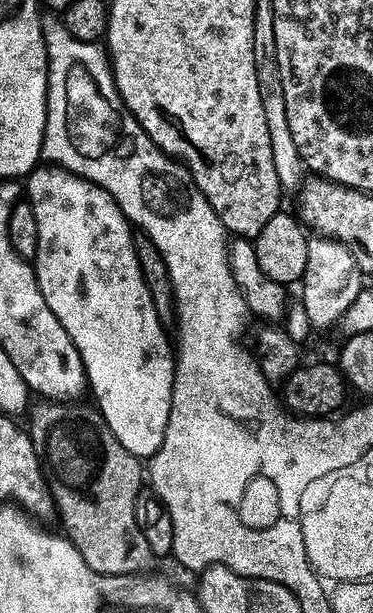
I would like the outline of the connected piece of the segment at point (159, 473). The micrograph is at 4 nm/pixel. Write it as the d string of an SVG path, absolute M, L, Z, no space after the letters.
M47 18L43 22L43 34L47 43L47 125L43 139L43 160L48 165L66 168L75 176L80 176L83 180L92 180L97 186L104 188L115 199L117 206L127 215L132 225L142 235L151 239L153 246L160 251L161 258L168 267L172 290L175 292L179 344L177 340L173 406L169 414L165 442L158 454L151 457L149 461L150 487L155 495L161 498L161 502L173 518L173 538L175 539L173 558L185 569L195 572L194 574L201 574L211 567L224 565L249 581L271 581L285 586L290 592L295 588L295 540L299 540L299 524L295 524L295 504L299 504L299 492L303 492L303 484L307 484L307 480L315 480L315 476L323 476L323 472L331 472L331 468L339 468L339 464L351 464L351 428L355 428L355 424L351 424L350 414L342 418L304 418L287 411L259 368L256 353L250 347L247 349L243 345L249 311L245 298L240 294L237 282L234 281L231 273L228 256L229 233L226 226L221 222L221 218L217 218L213 206L209 206L207 199L199 193L199 189L189 183L188 169L180 166L170 156L166 156L149 138L149 134L145 134L141 125L129 114L125 114L124 109L120 107L119 91L115 88L115 73L106 51L99 44L81 42L73 38L73 34L69 34L66 23L59 21L58 24L57 21L51 19L55 18Z

